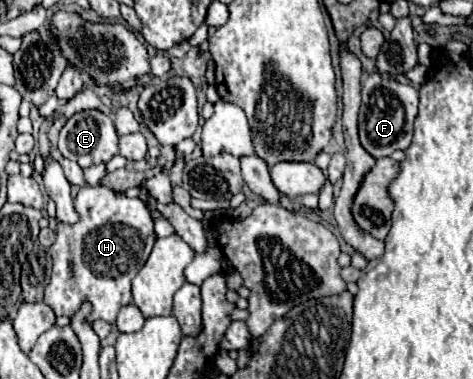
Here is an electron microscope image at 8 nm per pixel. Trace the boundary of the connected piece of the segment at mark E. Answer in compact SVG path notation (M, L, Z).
M89 109L89 111L79 111L73 117L69 117L59 133L59 151L63 157L77 161L83 169L97 163L107 163L111 157L119 153L117 131L115 131L111 115L105 115L97 109Z

